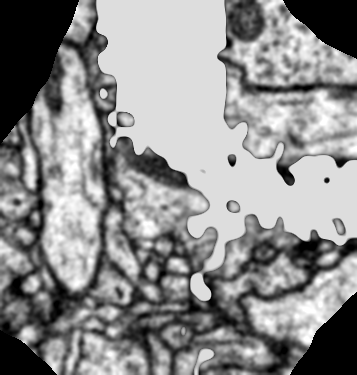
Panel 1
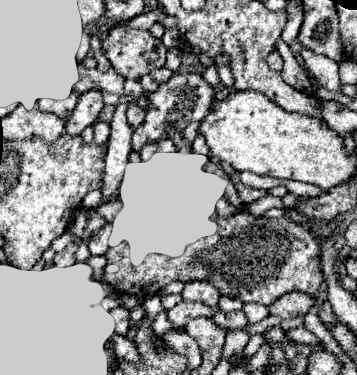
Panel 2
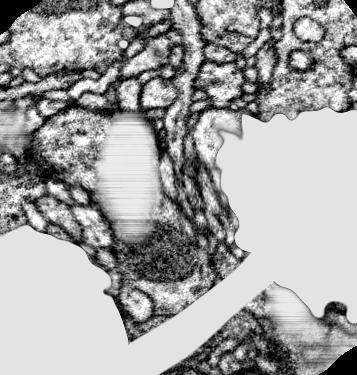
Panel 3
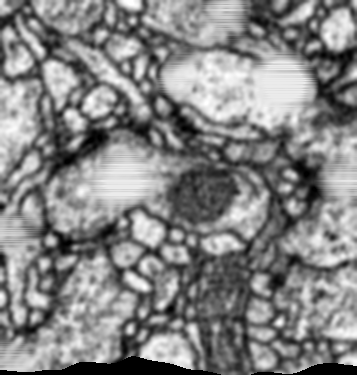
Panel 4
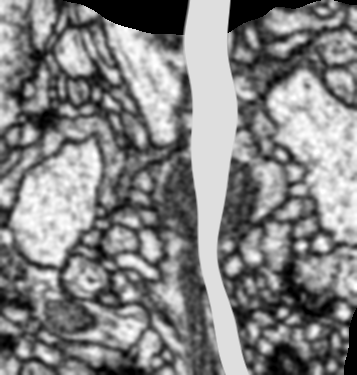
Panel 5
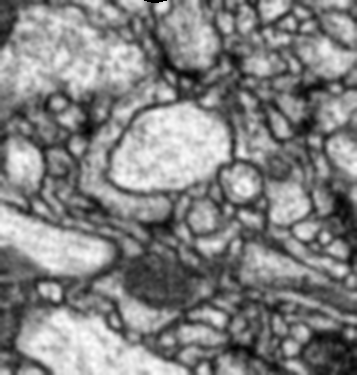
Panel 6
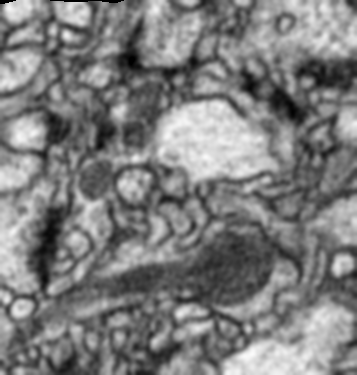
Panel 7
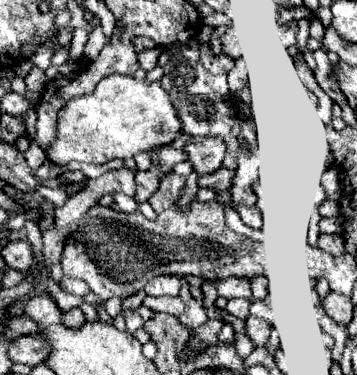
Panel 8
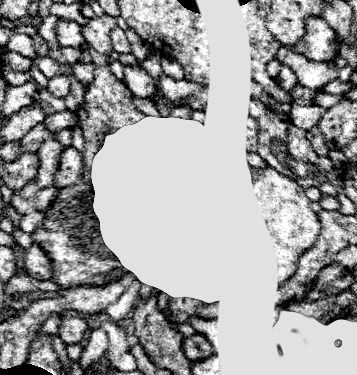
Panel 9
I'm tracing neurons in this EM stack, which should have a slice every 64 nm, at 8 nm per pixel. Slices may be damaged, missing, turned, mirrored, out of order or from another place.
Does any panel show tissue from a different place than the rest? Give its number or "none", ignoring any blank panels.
1

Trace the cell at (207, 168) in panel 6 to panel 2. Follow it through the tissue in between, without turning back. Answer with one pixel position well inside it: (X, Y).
(248, 131)

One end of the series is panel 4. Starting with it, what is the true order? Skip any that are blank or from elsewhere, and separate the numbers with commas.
4, 3, 2, 9, 8, 7, 5, 6

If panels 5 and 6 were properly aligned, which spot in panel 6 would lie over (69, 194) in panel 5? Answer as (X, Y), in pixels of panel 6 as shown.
(159, 160)

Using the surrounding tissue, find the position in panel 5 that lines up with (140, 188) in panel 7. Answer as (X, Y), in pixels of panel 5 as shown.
(86, 274)

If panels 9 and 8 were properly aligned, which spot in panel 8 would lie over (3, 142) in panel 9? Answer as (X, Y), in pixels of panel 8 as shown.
(180, 352)

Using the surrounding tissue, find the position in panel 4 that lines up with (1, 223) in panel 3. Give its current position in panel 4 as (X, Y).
(108, 306)

